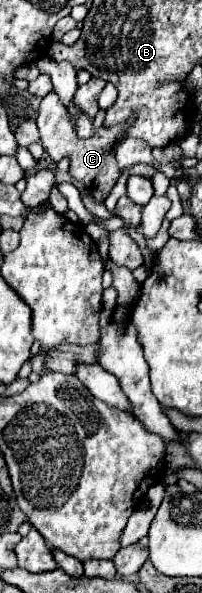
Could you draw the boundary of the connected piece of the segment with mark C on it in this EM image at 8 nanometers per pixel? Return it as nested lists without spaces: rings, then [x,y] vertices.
[[[51,91],[41,101],[41,109],[39,109],[39,117],[37,117],[37,127],[39,127],[39,133],[41,133],[41,143],[43,143],[45,151],[51,155],[51,159],[59,161],[63,157],[69,157],[71,159],[71,167],[69,167],[71,177],[73,179],[81,179],[97,201],[105,201],[105,197],[109,195],[111,187],[119,179],[119,171],[121,169],[117,167],[117,161],[115,161],[115,149],[125,139],[125,135],[123,135],[125,125],[117,125],[117,127],[109,127],[109,129],[101,127],[93,137],[77,139],[73,123],[69,121],[67,109],[59,101],[57,93]]]

